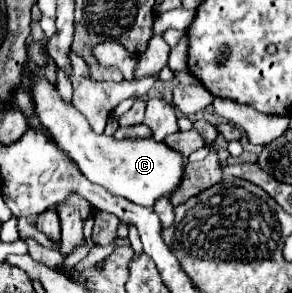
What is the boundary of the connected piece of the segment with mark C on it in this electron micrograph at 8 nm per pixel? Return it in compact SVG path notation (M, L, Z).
M33 80L31 96L35 100L35 110L41 124L53 136L57 146L69 154L71 160L75 160L75 164L81 168L81 174L89 182L109 188L111 194L123 196L145 208L155 206L159 198L173 194L175 188L179 188L187 158L175 148L169 148L165 142L157 142L153 138L115 140L107 134L95 134L81 112L77 112L75 106L65 104L59 92L47 80Z

